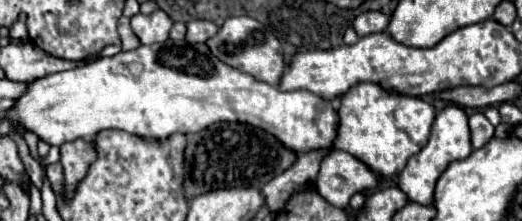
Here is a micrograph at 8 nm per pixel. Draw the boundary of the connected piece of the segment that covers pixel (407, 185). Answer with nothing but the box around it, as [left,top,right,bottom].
[397,105,473,205]

